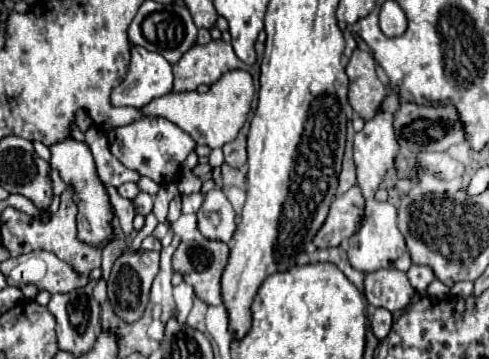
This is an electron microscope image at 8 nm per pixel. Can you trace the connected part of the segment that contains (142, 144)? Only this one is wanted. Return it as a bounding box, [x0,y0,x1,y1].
[108,118,196,184]

